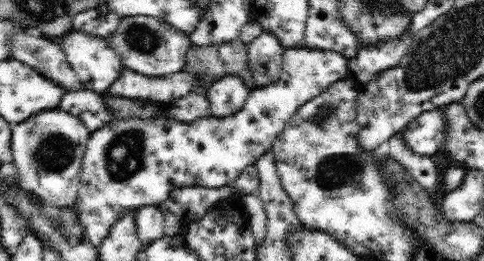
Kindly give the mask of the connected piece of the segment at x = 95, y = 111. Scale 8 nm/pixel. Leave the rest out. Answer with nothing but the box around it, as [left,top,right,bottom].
[58,89,113,132]

